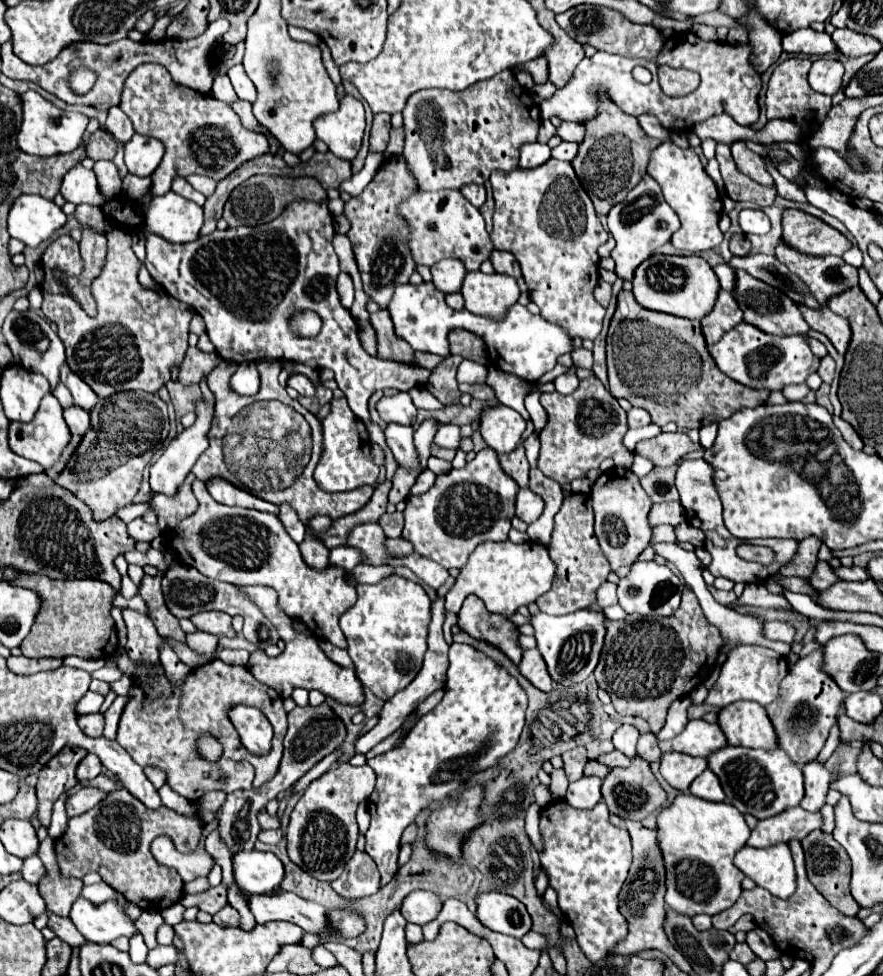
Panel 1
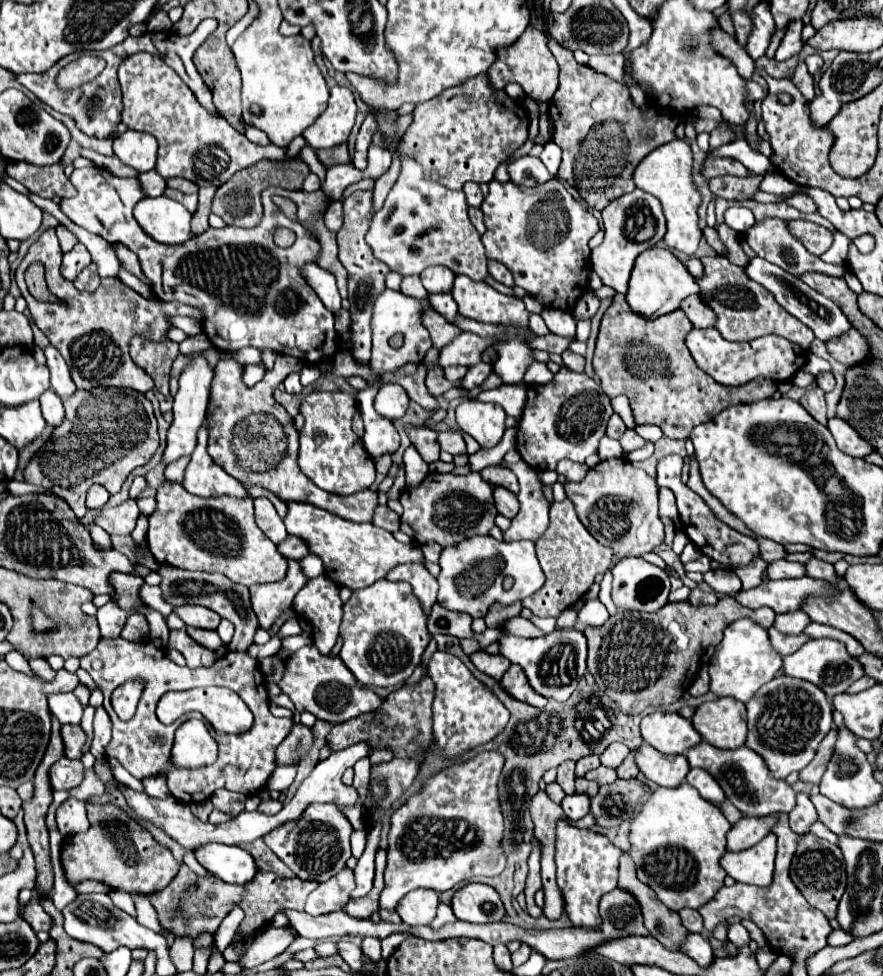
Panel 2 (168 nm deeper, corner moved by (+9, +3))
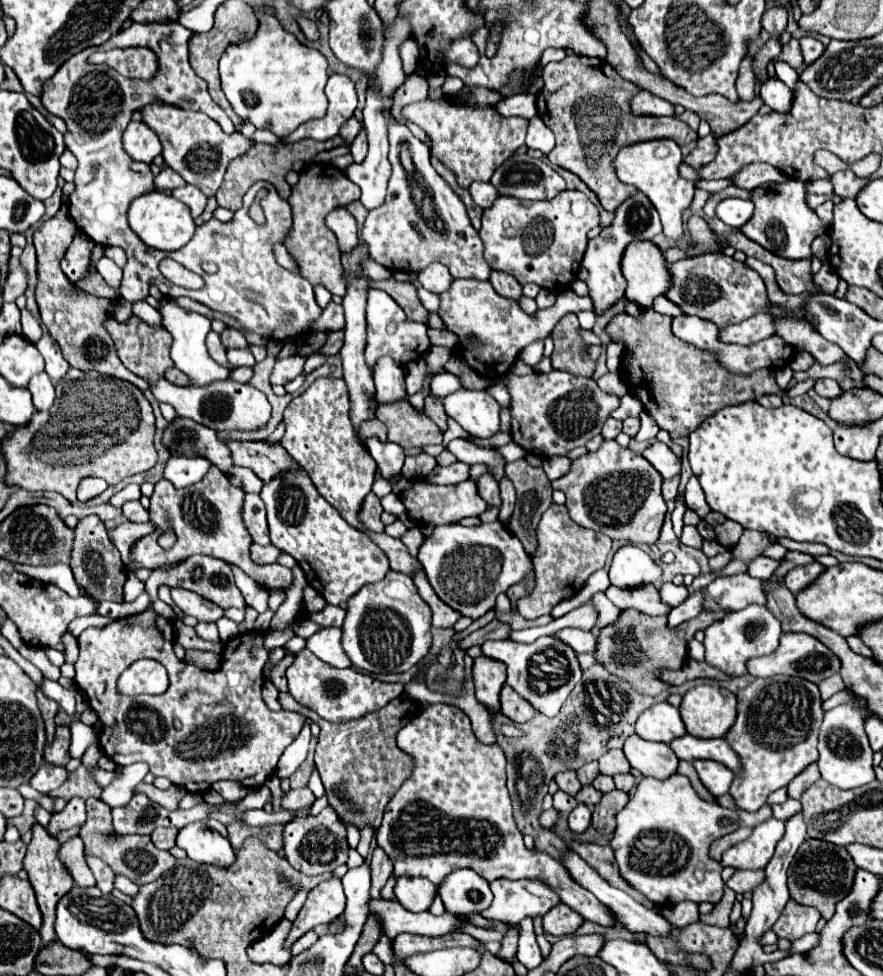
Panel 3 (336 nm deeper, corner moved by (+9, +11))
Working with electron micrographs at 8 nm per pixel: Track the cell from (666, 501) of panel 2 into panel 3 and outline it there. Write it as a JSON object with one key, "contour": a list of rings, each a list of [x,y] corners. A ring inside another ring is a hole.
{"contour":[[[674,477],[674,481],[664,481],[662,483],[662,497],[666,501],[670,501],[678,495],[678,483],[680,483],[680,477]]]}

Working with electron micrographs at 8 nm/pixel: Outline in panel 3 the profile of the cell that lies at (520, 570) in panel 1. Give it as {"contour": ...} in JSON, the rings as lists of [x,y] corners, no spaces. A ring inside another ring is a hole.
{"contour":[[[500,521],[480,527],[436,527],[434,533],[422,543],[418,561],[422,561],[424,573],[436,595],[446,605],[472,619],[478,619],[488,609],[492,609],[498,593],[504,593],[508,587],[524,581],[534,573],[534,563],[530,561],[524,545],[514,533],[502,527]]]}

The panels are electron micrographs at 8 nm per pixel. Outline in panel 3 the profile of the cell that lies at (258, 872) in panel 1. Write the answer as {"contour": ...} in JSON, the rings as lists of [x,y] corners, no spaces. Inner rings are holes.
{"contour":[[[192,823],[178,831],[176,845],[182,847],[188,857],[196,863],[230,867],[236,859],[228,837],[222,837],[218,831],[208,829],[206,823]]]}

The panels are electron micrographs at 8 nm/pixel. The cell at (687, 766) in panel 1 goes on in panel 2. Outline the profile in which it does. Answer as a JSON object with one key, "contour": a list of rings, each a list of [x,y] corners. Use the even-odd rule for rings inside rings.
{"contour":[[[642,743],[638,747],[634,763],[646,779],[654,781],[660,787],[678,787],[690,771],[684,755],[664,755],[648,743]]]}

